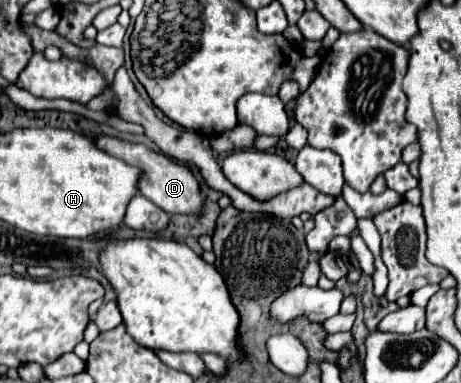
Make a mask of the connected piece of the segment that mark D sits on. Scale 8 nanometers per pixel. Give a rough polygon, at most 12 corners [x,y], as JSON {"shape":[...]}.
{"shape":[[97,137],[141,169],[139,193],[165,213],[201,213],[191,169],[145,145]]}

